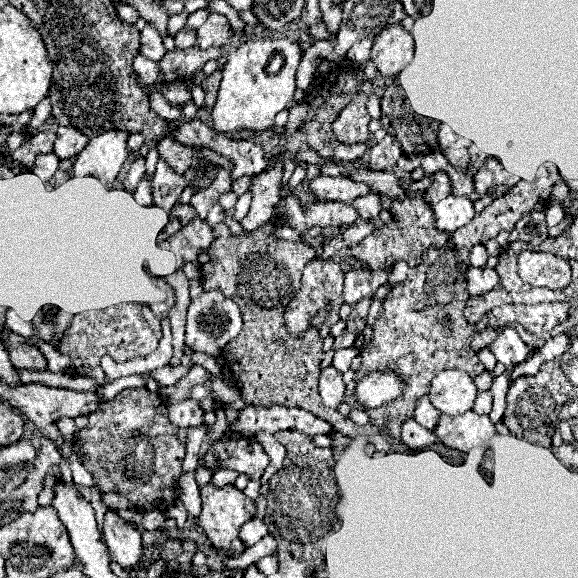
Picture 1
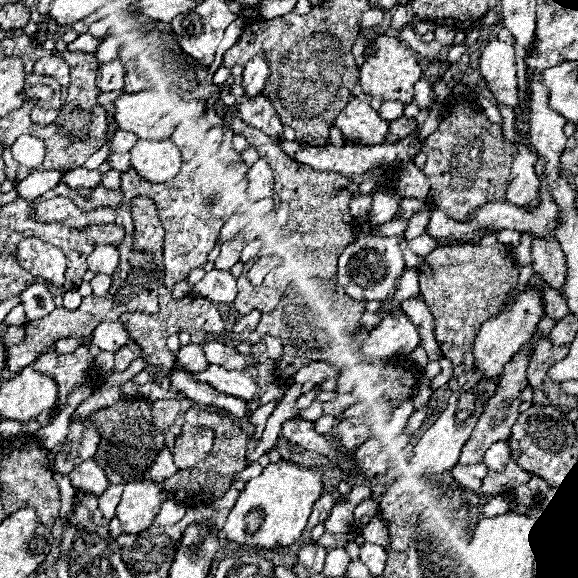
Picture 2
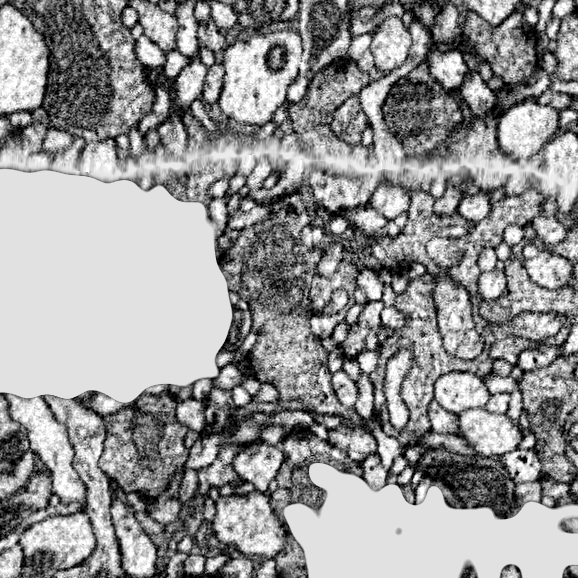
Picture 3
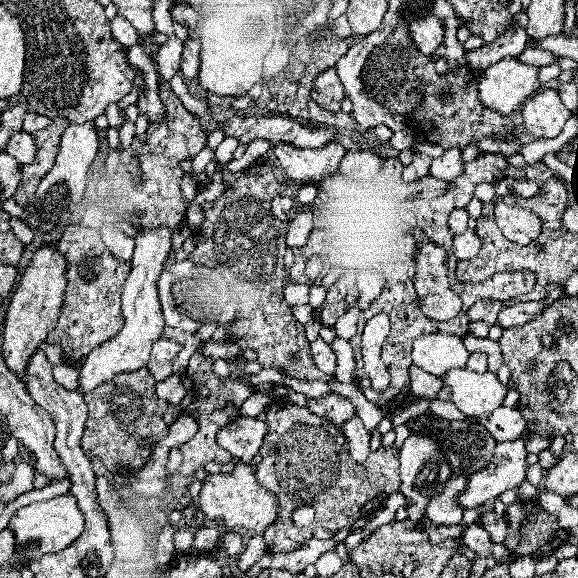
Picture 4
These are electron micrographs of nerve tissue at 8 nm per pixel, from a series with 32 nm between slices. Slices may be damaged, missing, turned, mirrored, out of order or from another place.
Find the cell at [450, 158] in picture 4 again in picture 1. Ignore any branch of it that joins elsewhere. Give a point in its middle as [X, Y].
[453, 213]

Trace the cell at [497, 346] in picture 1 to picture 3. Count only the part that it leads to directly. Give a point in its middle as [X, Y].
[542, 358]

